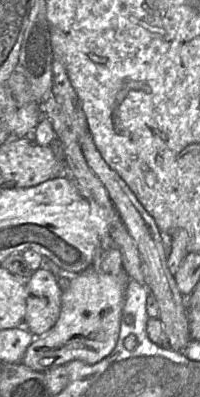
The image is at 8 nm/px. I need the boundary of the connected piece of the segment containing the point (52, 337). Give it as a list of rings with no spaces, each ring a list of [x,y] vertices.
[[[92,267],[74,276],[68,287],[63,290],[60,315],[56,324],[46,334],[35,337],[21,363],[34,371],[47,372],[75,360],[95,364],[108,356],[115,348],[119,337],[127,279],[125,272],[121,275],[110,275],[97,272]]]

